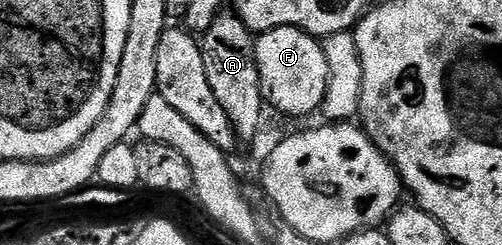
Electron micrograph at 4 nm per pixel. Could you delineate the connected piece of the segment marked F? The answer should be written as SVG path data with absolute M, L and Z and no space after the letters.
M283 26L260 33L255 40L261 94L266 105L285 116L309 116L325 101L329 71L322 41L303 30Z

